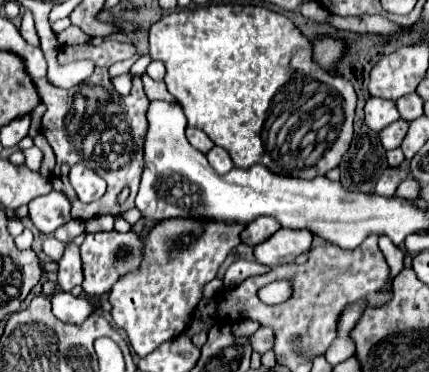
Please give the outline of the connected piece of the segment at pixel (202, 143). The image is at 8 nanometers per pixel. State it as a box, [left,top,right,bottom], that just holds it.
[187,128,215,154]

